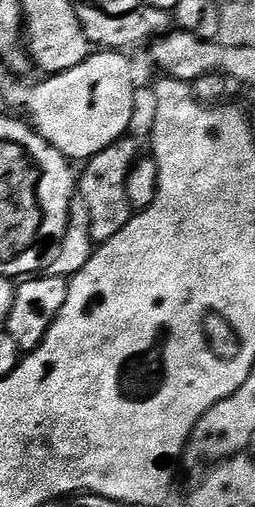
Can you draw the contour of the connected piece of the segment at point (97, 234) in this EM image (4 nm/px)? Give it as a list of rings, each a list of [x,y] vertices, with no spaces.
[[[122,139],[111,147],[107,147],[99,155],[90,157],[84,162],[79,173],[79,196],[83,203],[87,203],[87,212],[91,215],[91,239],[94,243],[100,243],[111,239],[111,235],[119,235],[123,227],[127,227],[129,218],[135,210],[127,197],[127,181],[129,170],[137,164],[138,142],[133,139]]]

